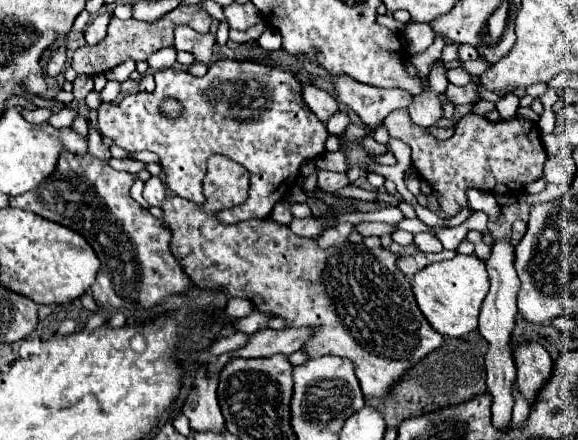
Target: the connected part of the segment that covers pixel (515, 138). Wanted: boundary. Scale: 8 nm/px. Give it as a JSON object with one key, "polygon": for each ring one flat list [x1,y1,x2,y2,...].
{"polygon":[[408,110,392,112,384,118,384,126,390,138,398,138,410,146,414,170,440,194,438,204,446,216,458,214,458,210,468,204,468,188,512,198,520,196,526,184,542,178,542,168,548,160,540,142,538,124,526,118,490,122,482,116,466,114,456,124,456,132,450,140,436,140,428,128,420,128,410,120]]}

